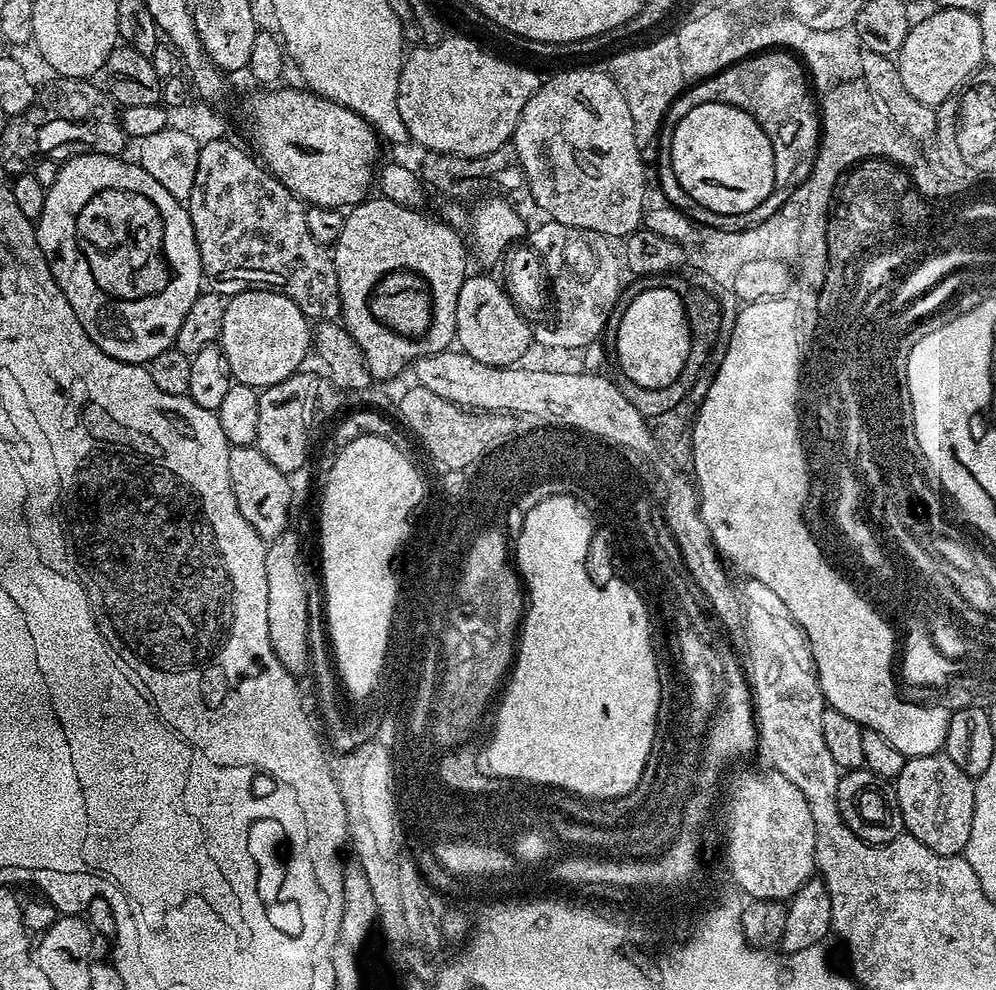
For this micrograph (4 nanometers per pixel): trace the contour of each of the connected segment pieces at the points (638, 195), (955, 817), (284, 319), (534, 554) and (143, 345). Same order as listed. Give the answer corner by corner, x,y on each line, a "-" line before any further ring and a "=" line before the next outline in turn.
587,66
581,68
568,68
565,72
560,72
557,76
552,76
549,80
545,79
540,88
526,102
522,110
522,118
518,118
516,132
512,135
511,143
516,146
516,153
522,162
524,171
524,182
527,191
532,191
532,200
545,212
549,221
566,226
574,226
582,230
594,230
598,234
609,238
627,238
641,227
641,220
646,211
644,204
644,156
632,144
631,121
628,116
628,109
625,107
624,100
620,99
620,94
616,88
609,83
609,79
599,76
589,70
=
943,751
925,756
907,757
902,774
894,781
898,806
902,810
904,832
918,838
922,846
939,856
961,855
966,842
972,839
970,826
974,822
973,777
968,776
=
254,288
251,292
239,292
225,303
218,343
226,354
226,362
230,362
233,381
263,390
305,367
304,359
314,348
314,328
290,298
280,292
=
572,496
546,498
525,515
515,542
514,564
526,589
526,611
514,667
496,708
497,729
487,766
495,777
509,782
558,788
601,802
630,794
642,777
655,740
655,725
648,726
648,708
656,704
659,676
642,598
596,592
584,576
586,534
593,526
593,517
=
85,157
61,163
54,184
47,190
46,206
42,206
42,214
40,219
35,221
35,225
38,246
48,259
54,282
58,282
62,294
66,294
66,302
70,302
74,314
78,314
78,322
82,322
82,330
86,330
88,337
103,352
110,354
110,358
118,358
127,364
147,365
148,361
158,358
158,354
175,345
178,330
187,312
190,311
190,306
194,306
194,298
198,298
202,291
198,242
194,238
194,226
188,217
187,207
176,200
174,194
170,194
158,182
154,182
154,178
150,178
150,174
146,174
146,170
140,167
139,163
117,159

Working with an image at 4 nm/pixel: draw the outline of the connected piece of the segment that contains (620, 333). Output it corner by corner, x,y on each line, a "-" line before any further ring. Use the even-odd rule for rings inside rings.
644,290
626,307
622,322
618,325
614,355
620,363
622,376
642,387
670,386
670,368
683,368
686,363
686,360
682,360
682,354
686,354
682,330
687,328
688,316
684,311
683,298
675,290

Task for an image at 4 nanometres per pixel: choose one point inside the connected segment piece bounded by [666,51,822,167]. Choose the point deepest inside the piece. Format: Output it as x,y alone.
771,90

